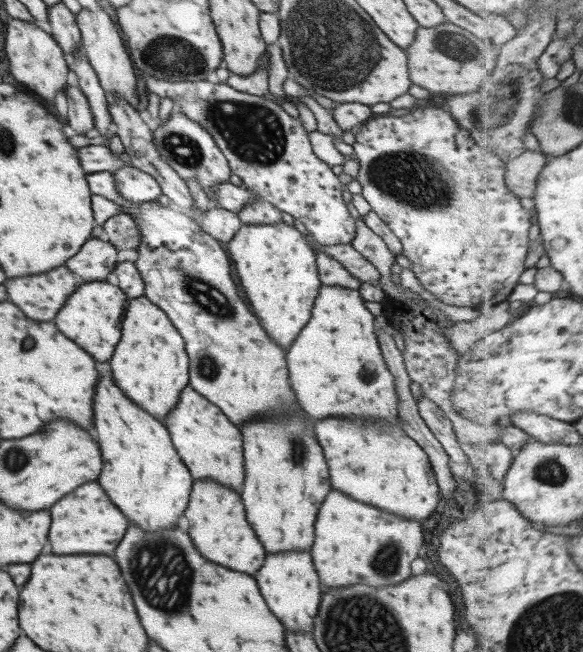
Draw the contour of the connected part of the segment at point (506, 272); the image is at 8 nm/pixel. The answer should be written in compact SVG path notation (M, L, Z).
M439 108L412 109L409 114L399 118L387 114L373 116L365 126L354 133L354 137L355 140L351 144L353 149L351 157L356 158L359 164L355 179L361 184L361 196L368 202L371 211L385 222L387 228L398 238L403 248L400 254L411 264L410 270L419 280L419 286L449 306L467 306L478 310L482 307L497 306L507 301L513 290L519 285L521 274L527 270L525 260L527 260L527 252L529 252L529 230L531 230L531 212L521 206L521 200L507 185L505 178L507 162L491 148L483 150L474 143L469 132L462 129L451 118L451 114L445 110L439 110Z

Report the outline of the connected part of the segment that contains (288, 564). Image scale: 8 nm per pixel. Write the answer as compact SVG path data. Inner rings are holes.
M291 550L291 552L279 554L267 553L254 579L267 608L281 622L283 628L295 634L307 634L313 626L313 616L317 614L323 593L319 576L313 569L310 550L305 550L305 552Z

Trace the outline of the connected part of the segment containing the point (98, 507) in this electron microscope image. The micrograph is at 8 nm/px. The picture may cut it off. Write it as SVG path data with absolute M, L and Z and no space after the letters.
M89 481L65 494L65 498L51 505L51 526L49 526L49 546L53 554L105 554L111 556L117 542L121 540L127 520L117 512L117 508L107 500L103 490Z

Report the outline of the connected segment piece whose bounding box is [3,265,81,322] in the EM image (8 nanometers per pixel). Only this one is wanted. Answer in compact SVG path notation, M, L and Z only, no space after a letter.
M65 265L52 268L45 272L45 274L29 274L29 276L21 276L19 278L11 278L5 280L4 287L6 294L13 303L27 318L37 320L37 322L47 322L51 320L57 310L61 308L63 302L67 300L69 294L73 294L73 290L81 281Z

